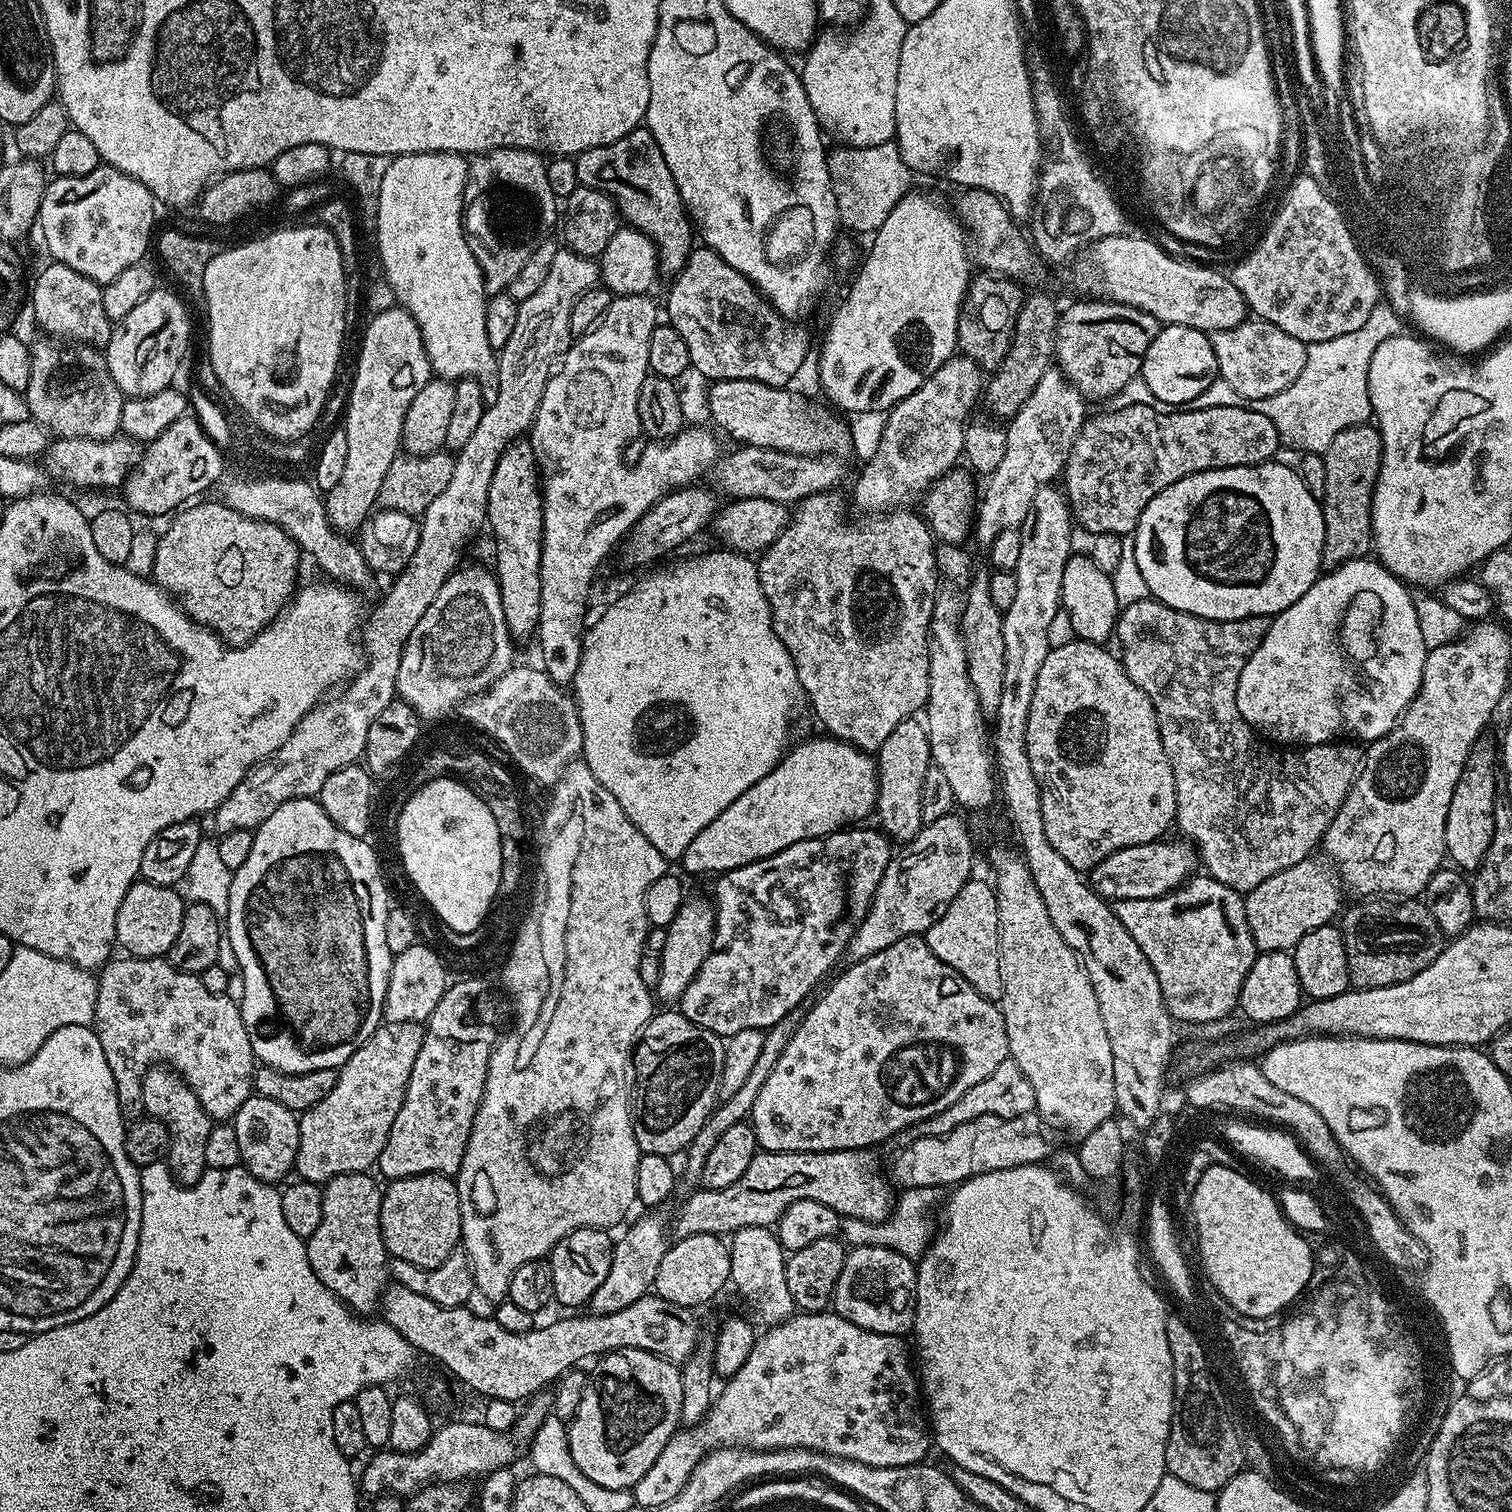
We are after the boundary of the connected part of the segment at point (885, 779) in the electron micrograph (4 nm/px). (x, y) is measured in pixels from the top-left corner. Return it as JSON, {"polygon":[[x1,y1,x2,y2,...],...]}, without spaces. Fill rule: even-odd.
{"polygon":[[909,718,899,723,876,753,879,790,875,815,880,816,878,824,884,835,896,842,912,840,925,825,922,818,922,784,925,782,926,772,932,767,932,751,930,750,927,727,918,721,919,719]]}

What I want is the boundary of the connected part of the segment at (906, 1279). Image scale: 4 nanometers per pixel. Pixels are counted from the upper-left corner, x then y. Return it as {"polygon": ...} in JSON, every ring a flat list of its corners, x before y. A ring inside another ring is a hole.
{"polygon":[[861,1244,853,1247,845,1255,842,1274,838,1274,838,1282,834,1286,830,1308,837,1316,854,1322,854,1326,867,1332,898,1337,903,1337,904,1332,906,1334,911,1333,914,1314,916,1313,916,1264,902,1254,882,1246]]}

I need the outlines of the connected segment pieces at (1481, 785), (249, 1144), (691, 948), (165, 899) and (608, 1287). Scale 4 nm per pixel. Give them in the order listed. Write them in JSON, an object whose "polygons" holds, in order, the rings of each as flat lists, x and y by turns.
{"polygons":[[[1481,738,1466,758,1462,778,1458,778,1458,786,1454,786,1454,798,1450,798,1450,814,1446,814,1444,846,1447,859,1468,874,1476,871,1490,847,1494,833,1494,794,1497,779,1496,752,1487,738]],[[253,1094,242,1102,231,1123,238,1134,240,1163,245,1170,254,1174,254,1178,273,1186,279,1185,279,1180,287,1181,296,1167,298,1154,300,1122,297,1113,282,1106,282,1102,274,1102,274,1098]],[[689,895,683,906,674,914,674,922,666,928,666,946,660,951,660,973,658,986,654,989,657,1001,665,1000,665,1005,675,1005,682,998,686,986,694,982,694,974,702,970,702,962,714,946,716,933,716,910,711,899,703,900,700,896]],[[137,879,136,883,126,890,126,898,122,898,122,906,118,906,118,922,116,923,116,944,124,947,129,956,138,958,167,957,174,946,174,938,178,938,178,930,182,930,182,918,186,900,176,893,175,887,154,886,150,882]],[[656,1210,649,1211,648,1216,640,1216,612,1245,612,1261,610,1274,602,1281,602,1286,594,1290,586,1305,587,1311,594,1316,612,1314,614,1310,626,1310,626,1306,634,1306,638,1298,649,1295,653,1291,658,1274,658,1266,662,1266,662,1258,670,1243,670,1228]]]}

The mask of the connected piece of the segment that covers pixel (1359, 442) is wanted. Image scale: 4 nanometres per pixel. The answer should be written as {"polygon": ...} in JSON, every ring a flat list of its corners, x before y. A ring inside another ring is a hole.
{"polygon":[[1371,423,1355,424,1322,453,1326,466,1324,487,1324,544,1328,548,1328,570,1336,568,1332,556,1340,556,1342,563,1353,558,1364,558,1373,547,1372,542,1372,488,1380,472,1382,438,1379,428]]}

